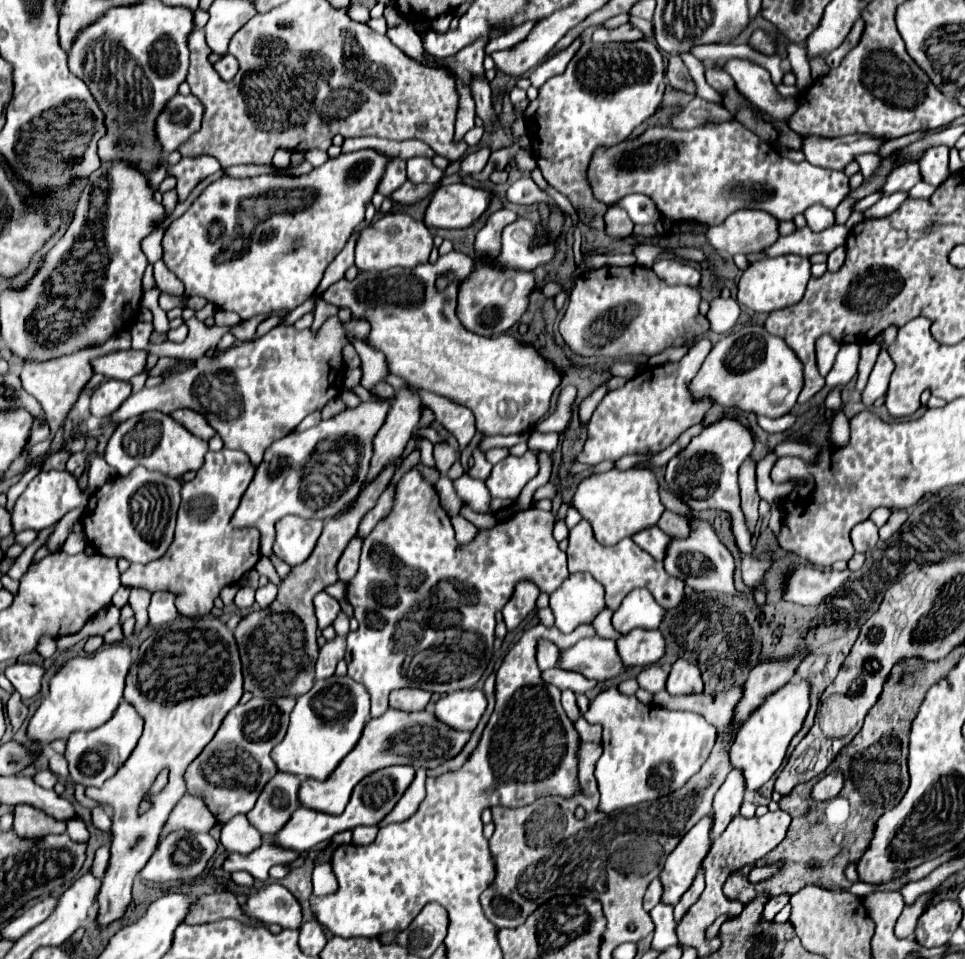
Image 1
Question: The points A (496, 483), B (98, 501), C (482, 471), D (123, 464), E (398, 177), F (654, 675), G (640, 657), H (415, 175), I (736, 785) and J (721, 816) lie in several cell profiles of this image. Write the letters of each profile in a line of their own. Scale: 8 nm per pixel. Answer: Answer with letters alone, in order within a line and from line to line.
A
B
C
D
E
F
G
H
I J

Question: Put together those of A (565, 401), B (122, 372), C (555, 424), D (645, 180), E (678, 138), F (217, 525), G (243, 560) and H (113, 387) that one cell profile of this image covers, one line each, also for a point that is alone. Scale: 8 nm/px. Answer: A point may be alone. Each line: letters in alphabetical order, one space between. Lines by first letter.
A C
B
D E
F G
H

